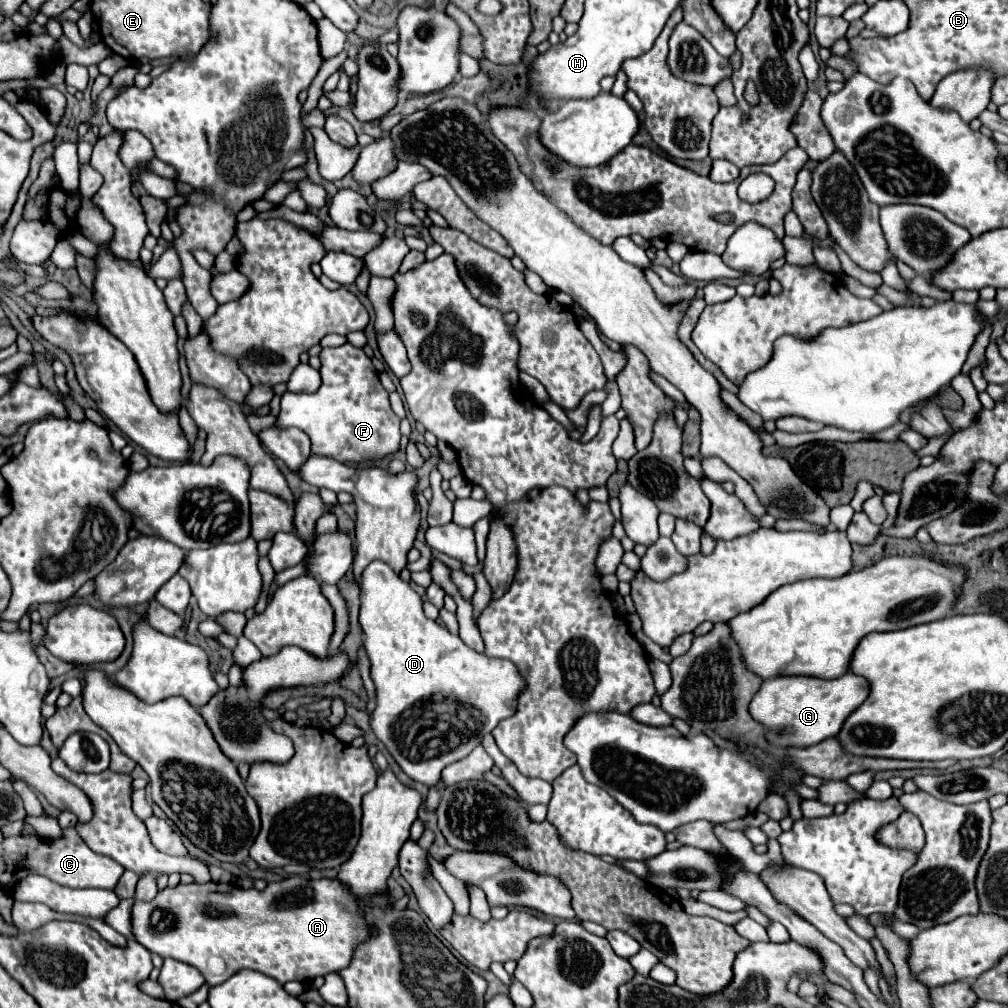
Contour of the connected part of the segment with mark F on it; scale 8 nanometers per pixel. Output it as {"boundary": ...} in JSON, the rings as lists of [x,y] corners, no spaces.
{"boundary":[[[344,343],[340,347],[326,347],[320,353],[322,361],[322,387],[316,393],[290,393],[286,391],[282,395],[282,409],[278,415],[276,425],[278,427],[298,427],[302,429],[310,441],[312,441],[312,453],[322,457],[332,457],[340,463],[362,463],[362,461],[374,461],[382,459],[386,455],[392,455],[400,449],[400,419],[390,407],[388,391],[382,387],[378,373],[370,361],[370,357],[350,345]]]}

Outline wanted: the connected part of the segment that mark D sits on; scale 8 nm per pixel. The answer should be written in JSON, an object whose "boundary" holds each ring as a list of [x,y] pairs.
{"boundary":[[[382,561],[370,563],[360,577],[360,625],[364,629],[364,649],[372,661],[372,679],[376,683],[372,729],[402,771],[414,781],[432,787],[446,765],[464,759],[480,745],[486,733],[516,711],[518,697],[522,689],[526,689],[526,681],[516,665],[506,659],[492,659],[484,653],[476,653],[444,625],[428,619],[422,611],[420,595]]]}

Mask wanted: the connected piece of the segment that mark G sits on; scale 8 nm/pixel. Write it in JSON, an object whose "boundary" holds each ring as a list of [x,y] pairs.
{"boundary":[[[846,673],[836,679],[776,677],[776,681],[762,683],[750,703],[750,715],[764,723],[768,741],[780,747],[808,747],[838,735],[842,723],[868,699],[868,693],[868,681],[856,673]]]}

